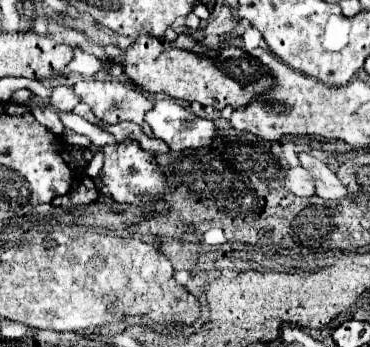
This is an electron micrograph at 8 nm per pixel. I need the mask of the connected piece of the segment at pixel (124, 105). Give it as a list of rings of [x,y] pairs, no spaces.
[[[82,80],[74,86],[74,92],[82,98],[82,102],[90,104],[98,120],[106,124],[130,120],[140,124],[150,136],[150,126],[144,122],[144,114],[146,110],[154,108],[154,102],[142,88],[136,88],[132,82]]]

